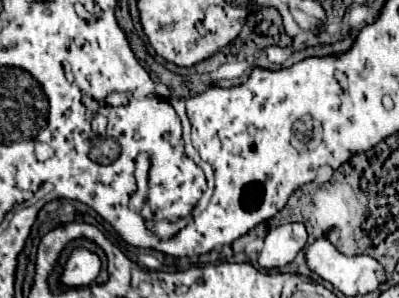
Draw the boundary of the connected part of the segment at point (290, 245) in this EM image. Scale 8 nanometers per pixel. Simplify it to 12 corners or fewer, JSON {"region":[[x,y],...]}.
{"region":[[304,224],[268,232],[258,264],[282,268],[306,246]]}

